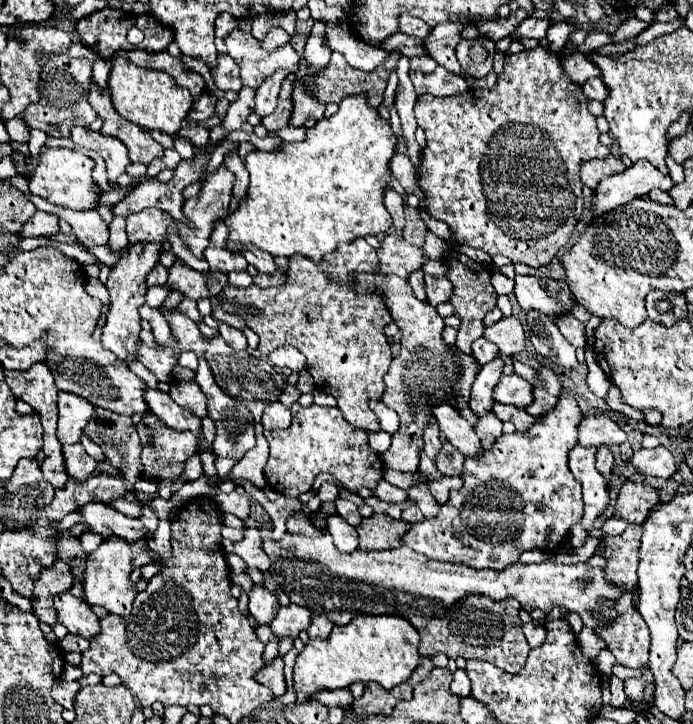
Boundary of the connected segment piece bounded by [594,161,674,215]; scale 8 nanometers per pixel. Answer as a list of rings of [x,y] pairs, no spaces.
[[[638,161],[620,175],[606,177],[600,181],[596,189],[596,203],[594,203],[594,215],[606,213],[608,209],[626,205],[628,201],[636,197],[648,195],[652,189],[670,191],[674,187],[674,181],[670,175],[660,173],[652,163]]]

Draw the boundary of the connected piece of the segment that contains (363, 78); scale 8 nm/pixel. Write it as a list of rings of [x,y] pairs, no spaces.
[[[332,53],[332,59],[330,59],[330,65],[320,71],[316,77],[308,79],[308,87],[314,89],[314,95],[320,103],[328,105],[328,103],[340,103],[344,97],[348,95],[360,95],[360,93],[368,93],[368,105],[372,107],[378,107],[382,103],[382,95],[384,95],[384,89],[386,89],[386,83],[388,83],[388,75],[390,71],[396,67],[396,61],[398,61],[398,55],[392,53],[390,59],[386,59],[382,65],[378,65],[372,73],[360,73],[356,69],[352,69],[344,57],[340,57],[340,53]]]

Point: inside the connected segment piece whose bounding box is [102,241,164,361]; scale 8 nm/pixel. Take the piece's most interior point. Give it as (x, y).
(127, 283)

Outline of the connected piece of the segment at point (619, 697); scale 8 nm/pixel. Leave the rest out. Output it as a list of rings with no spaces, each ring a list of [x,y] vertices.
[[[611,679],[610,692],[611,701],[610,705],[615,708],[625,708],[627,696],[624,693],[624,682],[621,679]]]

